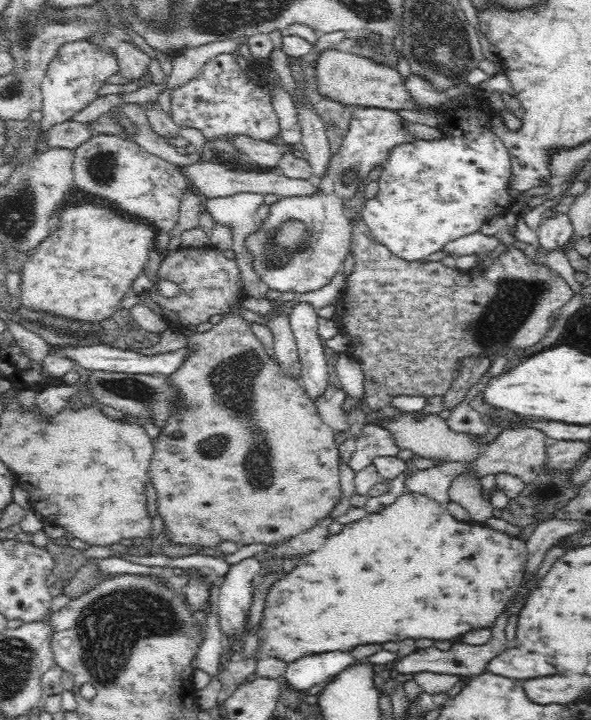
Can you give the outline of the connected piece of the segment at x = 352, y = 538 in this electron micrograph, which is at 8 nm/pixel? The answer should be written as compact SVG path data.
M407 490L404 494L398 494L394 498L394 502L390 504L382 503L376 512L368 512L364 518L354 520L350 524L334 525L330 530L326 539L330 540L327 544L322 544L320 550L312 550L308 554L304 554L298 564L290 570L283 573L266 589L266 602L264 610L262 610L262 622L257 626L257 638L260 648L261 658L279 658L284 662L293 661L300 655L315 653L327 650L346 650L352 648L356 644L364 644L364 642L388 642L388 640L396 641L404 640L404 638L426 638L431 640L450 640L459 642L460 637L470 630L478 630L478 628L488 628L496 616L508 608L508 602L512 599L506 598L506 594L510 592L512 586L518 586L518 576L520 570L524 570L522 562L526 562L526 549L524 542L520 538L509 536L501 533L483 523L459 520L448 513L445 506L428 498L427 496Z

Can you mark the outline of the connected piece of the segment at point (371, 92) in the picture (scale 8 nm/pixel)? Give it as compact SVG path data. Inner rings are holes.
M335 46L320 49L315 54L311 73L314 74L318 94L351 107L374 106L400 110L414 109L418 104L418 99L408 92L404 78L394 68L374 63L353 52L342 52Z

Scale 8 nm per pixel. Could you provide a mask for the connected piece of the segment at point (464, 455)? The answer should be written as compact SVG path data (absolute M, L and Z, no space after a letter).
M404 413L400 418L391 419L386 425L382 424L382 428L384 427L391 431L392 437L400 449L409 450L436 463L454 459L469 461L483 447L477 443L476 437L469 434L459 434L451 430L446 424L446 420L437 415L424 414L418 418L415 414Z

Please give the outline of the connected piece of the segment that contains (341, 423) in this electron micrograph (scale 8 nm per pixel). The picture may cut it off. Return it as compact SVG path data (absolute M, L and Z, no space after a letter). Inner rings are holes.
M328 383L324 393L315 399L320 419L334 431L345 430L345 432L348 432L348 428L350 428L346 425L348 414L340 411L340 404L342 404L344 397L345 392L342 389Z

